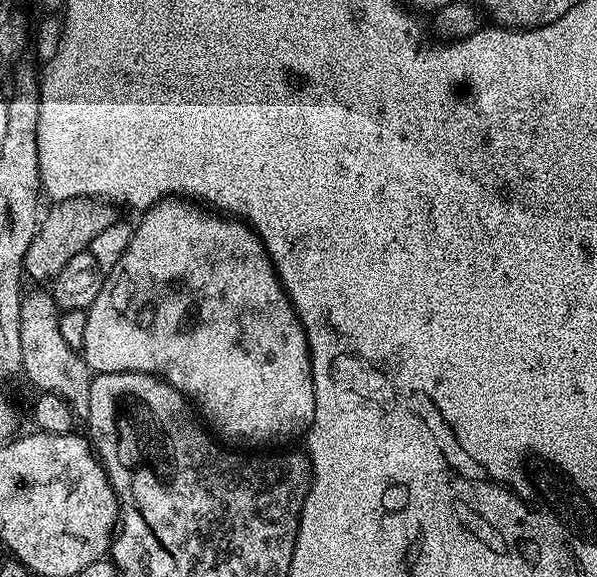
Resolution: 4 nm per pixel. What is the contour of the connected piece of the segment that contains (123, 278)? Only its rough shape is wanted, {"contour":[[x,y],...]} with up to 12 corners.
{"contour":[[162,199],[80,350],[226,444],[315,417],[309,342],[259,236]]}

